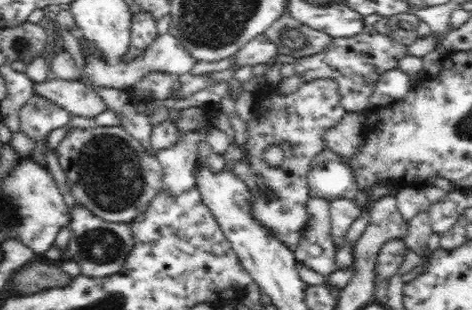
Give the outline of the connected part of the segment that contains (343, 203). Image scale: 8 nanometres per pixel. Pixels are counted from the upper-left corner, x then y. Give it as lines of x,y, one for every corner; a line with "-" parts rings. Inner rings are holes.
350,199
329,201
331,233
336,248
343,247
344,239
353,221
359,219
361,209

